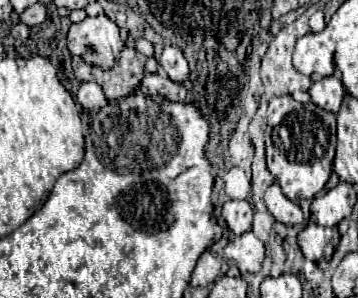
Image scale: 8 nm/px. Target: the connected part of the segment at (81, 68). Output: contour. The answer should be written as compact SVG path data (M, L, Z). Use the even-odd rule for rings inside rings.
M125 47L119 55L119 65L109 71L89 67L77 57L73 57L73 71L79 81L99 83L105 97L109 101L115 101L131 95L141 85L141 77L145 75L145 61L147 61L145 55L141 55L133 47Z

